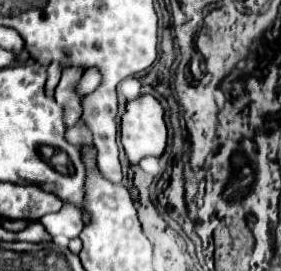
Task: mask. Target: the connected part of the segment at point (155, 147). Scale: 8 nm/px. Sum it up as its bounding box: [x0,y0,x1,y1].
[120,95,166,165]

